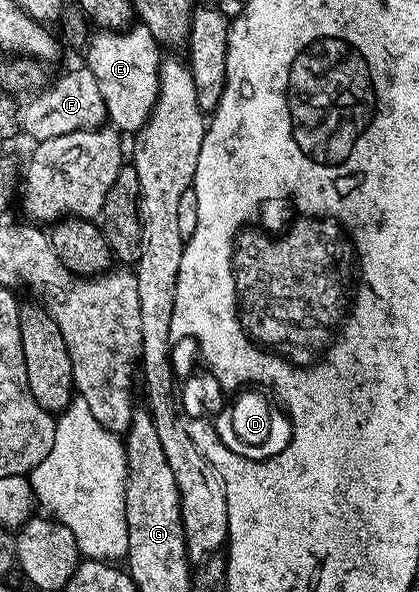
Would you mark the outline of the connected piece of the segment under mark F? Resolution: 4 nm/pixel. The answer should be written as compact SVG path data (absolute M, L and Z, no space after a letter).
M80 66L59 77L51 86L31 99L20 111L20 129L35 142L44 142L69 132L98 130L107 122L107 108L97 88L97 76Z

